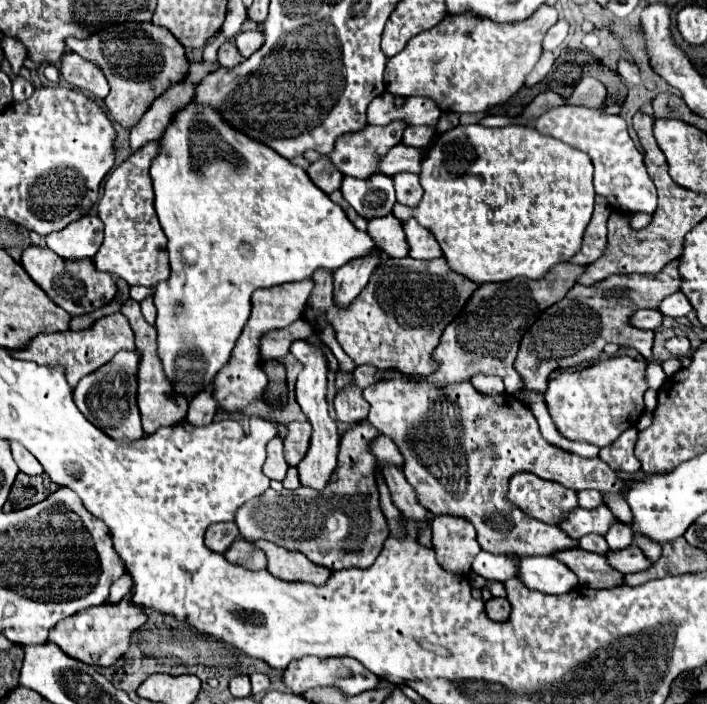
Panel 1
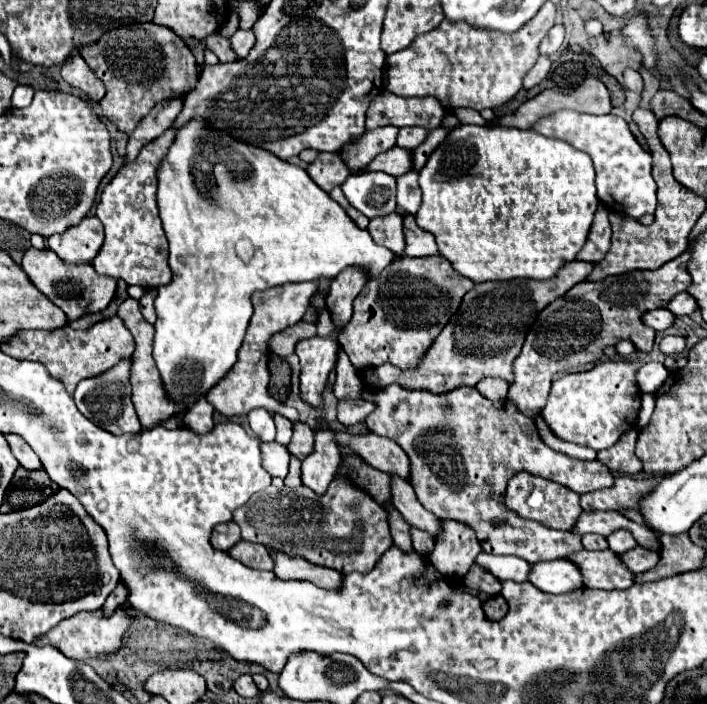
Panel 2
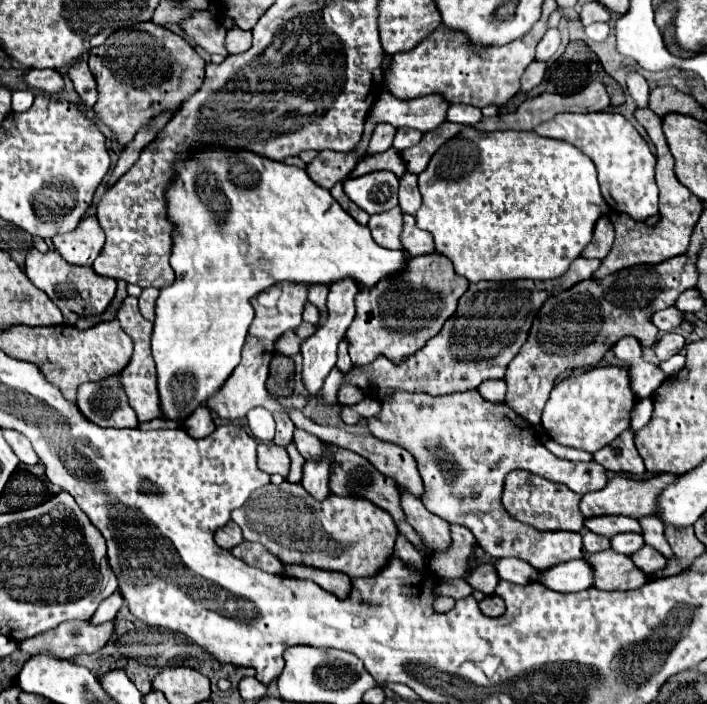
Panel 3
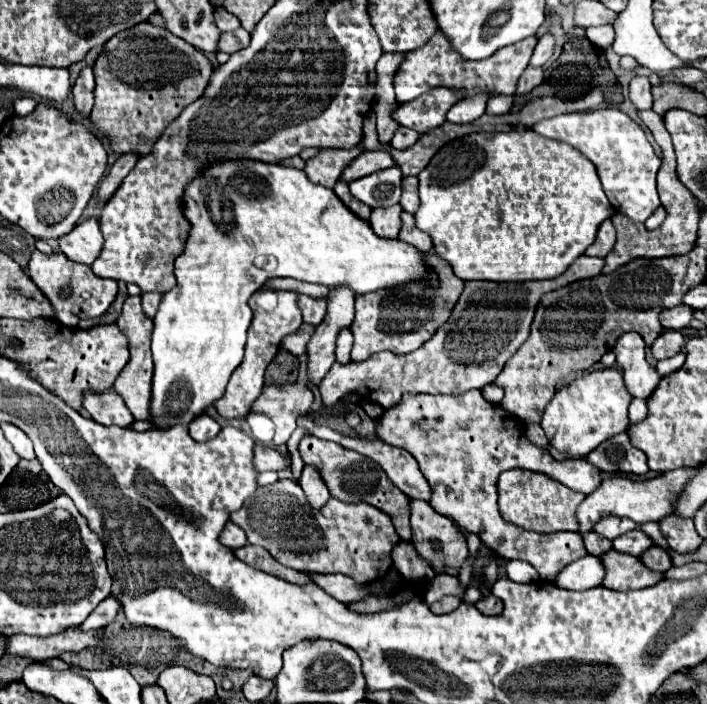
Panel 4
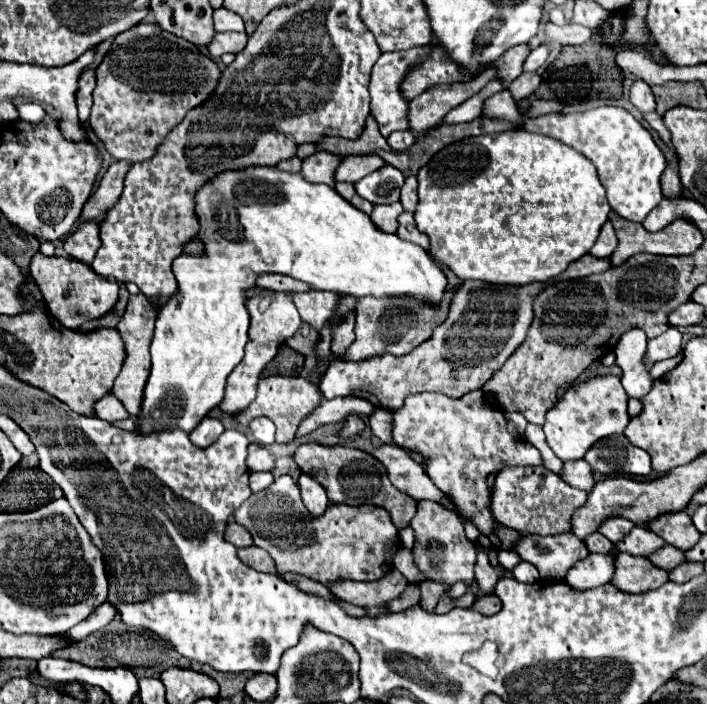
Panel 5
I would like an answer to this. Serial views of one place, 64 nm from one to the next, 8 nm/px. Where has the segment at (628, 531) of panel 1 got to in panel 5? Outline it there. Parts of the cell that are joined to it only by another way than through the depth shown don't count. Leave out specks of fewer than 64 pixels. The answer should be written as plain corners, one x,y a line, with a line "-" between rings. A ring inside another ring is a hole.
634,526
632,532
616,544
616,550
628,552
634,556
650,556
654,550
658,550
662,546
664,546
664,540
660,536
656,536
654,532
650,532
644,526

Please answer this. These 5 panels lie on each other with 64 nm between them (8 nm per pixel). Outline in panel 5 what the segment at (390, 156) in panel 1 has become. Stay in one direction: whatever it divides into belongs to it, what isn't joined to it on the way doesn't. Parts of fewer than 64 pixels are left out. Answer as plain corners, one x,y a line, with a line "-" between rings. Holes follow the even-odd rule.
346,156
336,170
336,182
358,182
360,178
368,176
370,172
382,168
386,164
380,156

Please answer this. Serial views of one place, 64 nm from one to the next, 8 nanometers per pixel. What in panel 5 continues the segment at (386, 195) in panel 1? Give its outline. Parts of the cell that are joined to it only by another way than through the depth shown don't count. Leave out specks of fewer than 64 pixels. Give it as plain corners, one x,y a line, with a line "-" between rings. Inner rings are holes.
386,164
354,184
356,192
372,204
394,204
400,198
400,188
404,184
404,174

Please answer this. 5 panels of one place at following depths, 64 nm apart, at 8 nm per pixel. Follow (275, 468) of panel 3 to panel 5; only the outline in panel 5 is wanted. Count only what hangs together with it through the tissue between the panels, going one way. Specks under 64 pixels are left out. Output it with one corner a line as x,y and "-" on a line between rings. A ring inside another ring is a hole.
250,444
248,448
248,468
252,472
264,472
264,470
272,470
274,468
274,454
260,444

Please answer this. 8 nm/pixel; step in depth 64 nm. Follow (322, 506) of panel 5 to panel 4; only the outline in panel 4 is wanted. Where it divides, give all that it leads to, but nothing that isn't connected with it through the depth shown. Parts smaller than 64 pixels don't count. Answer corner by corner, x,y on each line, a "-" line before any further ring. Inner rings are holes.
304,466
300,486
306,492
306,498
308,498
312,508
320,508
320,504
326,504
326,500
330,498
328,488
326,488
316,466

